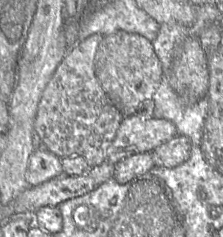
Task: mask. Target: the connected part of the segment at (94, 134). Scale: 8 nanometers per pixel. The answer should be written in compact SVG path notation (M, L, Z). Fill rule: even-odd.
M101 34L90 35L69 49L42 93L34 121L37 147L44 147L59 158L82 156L90 167L98 166L106 160L107 149L124 119L95 75L95 55L103 37Z

